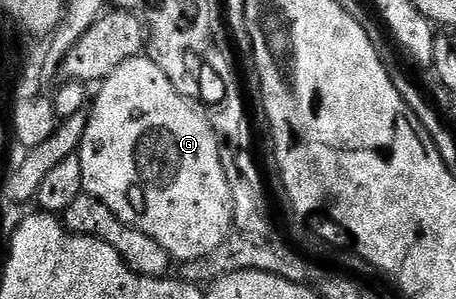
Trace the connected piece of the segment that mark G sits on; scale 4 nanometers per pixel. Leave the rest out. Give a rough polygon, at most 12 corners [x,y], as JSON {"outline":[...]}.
{"outline":[[143,54],[98,85],[83,192],[172,261],[232,235],[204,115]]}

